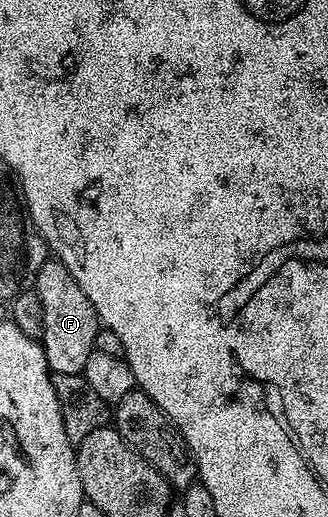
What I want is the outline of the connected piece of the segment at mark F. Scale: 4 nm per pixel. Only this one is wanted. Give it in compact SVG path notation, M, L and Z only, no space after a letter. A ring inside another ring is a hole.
M55 257L45 258L44 264L36 274L34 290L38 293L38 301L42 301L42 325L44 326L42 346L46 353L49 371L58 375L81 374L90 353L96 350L96 334L102 326L94 305L90 305L90 297L82 293L70 269L66 269L66 265L62 265Z

